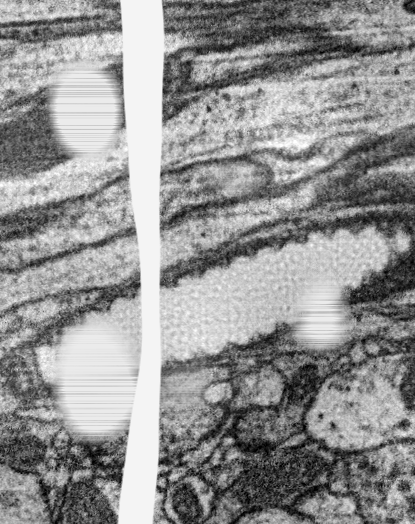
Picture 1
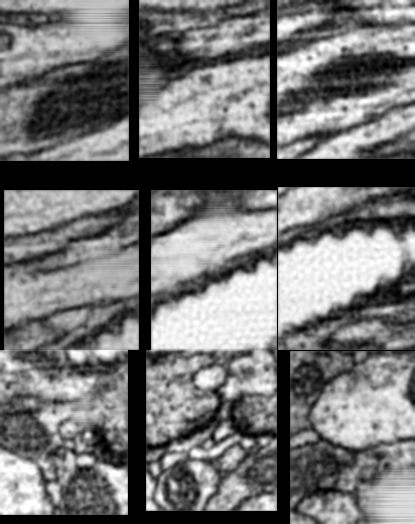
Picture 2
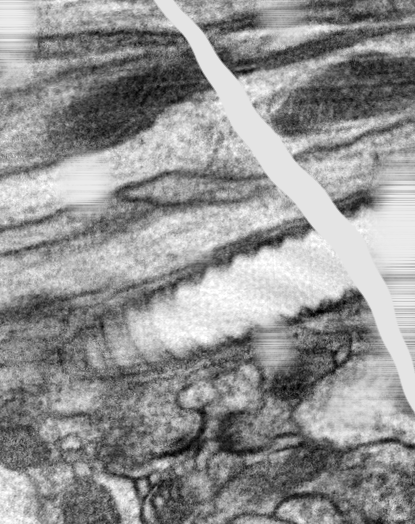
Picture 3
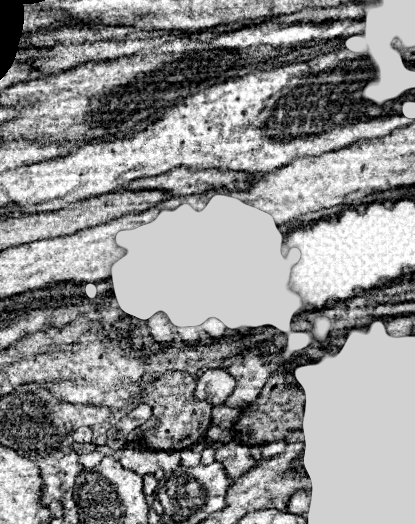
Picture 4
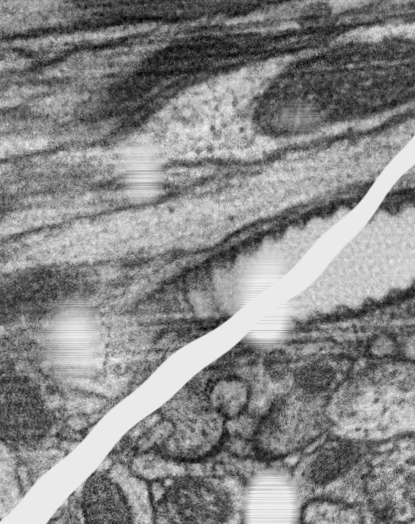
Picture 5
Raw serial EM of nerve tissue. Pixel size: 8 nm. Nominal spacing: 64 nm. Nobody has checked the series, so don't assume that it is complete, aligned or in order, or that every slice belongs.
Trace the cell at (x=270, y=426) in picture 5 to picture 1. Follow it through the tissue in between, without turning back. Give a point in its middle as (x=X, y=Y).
(x=259, y=428)

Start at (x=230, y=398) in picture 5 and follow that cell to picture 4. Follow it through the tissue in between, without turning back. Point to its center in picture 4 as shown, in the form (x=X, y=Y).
(x=216, y=385)

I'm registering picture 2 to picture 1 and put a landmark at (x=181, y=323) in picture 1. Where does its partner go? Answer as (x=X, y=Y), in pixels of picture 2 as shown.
(x=183, y=338)

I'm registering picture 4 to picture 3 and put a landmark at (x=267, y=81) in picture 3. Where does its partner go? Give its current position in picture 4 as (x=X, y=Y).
(x=256, y=87)

